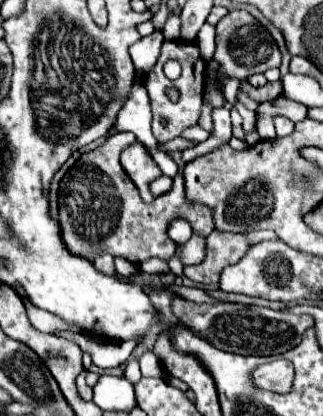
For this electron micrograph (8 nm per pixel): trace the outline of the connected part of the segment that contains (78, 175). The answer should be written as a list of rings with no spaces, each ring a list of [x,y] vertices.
[[[130,132],[112,134],[96,150],[82,154],[80,160],[66,172],[60,184],[60,214],[58,222],[62,226],[62,238],[72,254],[80,254],[88,260],[94,260],[96,254],[122,256],[132,264],[140,264],[152,256],[170,260],[174,256],[174,242],[168,240],[166,230],[172,218],[186,218],[196,232],[208,236],[214,230],[214,218],[210,208],[200,204],[190,204],[184,192],[182,174],[174,178],[170,192],[154,198],[152,204],[144,204],[134,188],[132,180],[120,166],[120,152],[136,142],[136,136]]]

